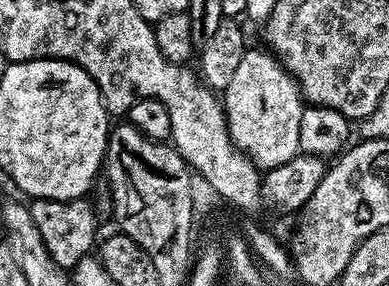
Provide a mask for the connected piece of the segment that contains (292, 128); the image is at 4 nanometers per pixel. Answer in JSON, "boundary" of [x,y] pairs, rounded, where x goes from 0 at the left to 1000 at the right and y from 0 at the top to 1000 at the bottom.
{"boundary":[[[638,171],[627,185],[620,227],[609,227],[609,245],[599,252],[599,269],[589,280],[584,315],[571,322],[568,357],[584,409],[584,462],[594,469],[594,497],[658,584],[668,591],[720,584],[740,570],[758,542],[771,538],[774,395],[784,371],[784,350],[769,325],[758,273],[725,234],[694,178]]]}

